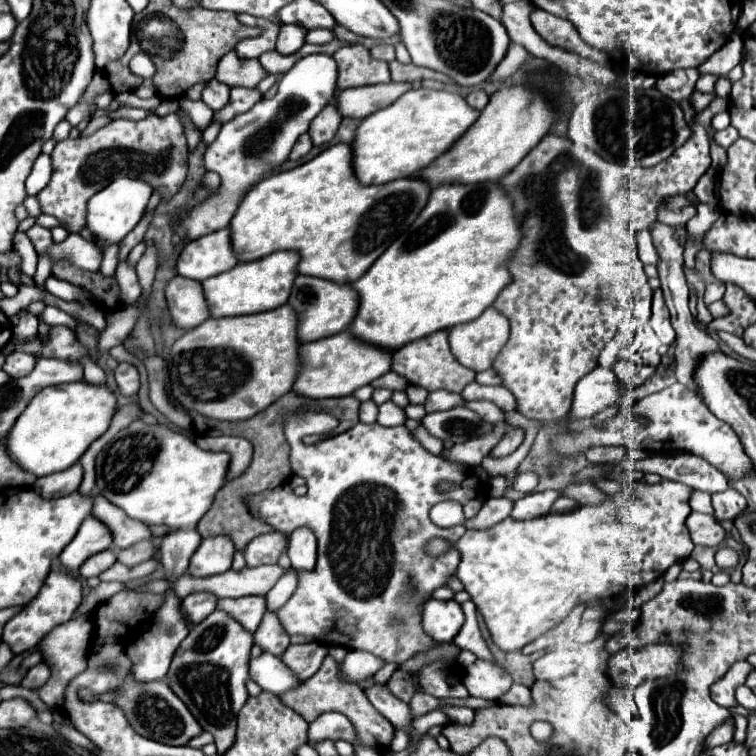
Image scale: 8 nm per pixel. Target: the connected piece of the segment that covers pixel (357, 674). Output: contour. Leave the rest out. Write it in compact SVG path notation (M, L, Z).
M348 651L340 669L346 679L350 679L354 683L362 683L362 681L370 679L382 665L384 665L384 661L378 661L378 657L374 659L370 653Z

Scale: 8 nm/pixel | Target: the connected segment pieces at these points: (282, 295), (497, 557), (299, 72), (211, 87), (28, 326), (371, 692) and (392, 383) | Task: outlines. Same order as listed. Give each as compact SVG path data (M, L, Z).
M274 251L258 261L238 263L234 269L208 277L202 281L206 301L210 305L212 317L234 317L234 315L250 315L276 309L284 305L290 297L294 279L298 277L300 255L294 251Z
M642 481L636 491L624 489L598 507L584 505L570 513L548 513L528 521L508 517L488 529L470 529L456 543L456 549L462 553L456 577L482 613L496 647L506 653L520 651L566 619L576 605L614 599L622 591L638 591L660 579L670 565L688 557L694 549L688 529L684 529L684 521L692 511L688 505L690 491L680 483L662 481L648 485Z
M326 53L306 55L294 63L294 67L280 79L278 93L272 99L260 99L248 113L234 117L224 123L220 135L212 145L206 147L204 165L208 171L216 171L222 177L218 193L194 207L182 221L190 239L208 235L216 229L230 225L238 203L264 173L282 165L296 139L308 131L310 121L332 101L337 88L338 67L336 61Z
M216 79L208 81L204 91L202 91L202 101L214 111L222 109L228 103L228 97L230 97L230 89L224 87L224 83L220 83Z
M24 313L20 323L14 327L14 339L16 341L30 341L36 337L38 331L38 319L30 313Z
M372 685L372 687L368 687L364 693L366 693L368 701L376 707L376 711L378 711L380 715L384 715L392 725L402 727L402 729L406 729L406 731L410 733L412 717L410 717L410 707L408 707L408 703L396 699L396 697L388 691L388 687L384 687L384 685Z
M390 371L390 373L382 375L382 377L378 377L378 379L372 383L372 387L384 387L384 389L390 389L390 391L406 391L408 381L402 379L398 373Z

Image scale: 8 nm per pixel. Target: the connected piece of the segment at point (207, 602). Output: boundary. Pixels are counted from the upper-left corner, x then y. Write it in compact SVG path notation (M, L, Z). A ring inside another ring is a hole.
M206 591L190 593L188 597L182 599L182 605L194 625L204 621L216 609L216 603L218 603L218 597L214 593L206 593Z

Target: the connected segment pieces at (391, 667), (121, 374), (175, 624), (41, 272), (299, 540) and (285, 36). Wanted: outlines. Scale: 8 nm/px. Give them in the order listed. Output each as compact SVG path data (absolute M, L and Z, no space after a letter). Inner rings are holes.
M386 664L373 676L375 684L386 684L396 669L398 669L396 664Z
M120 363L116 369L114 369L114 377L116 377L116 383L118 383L118 389L122 395L126 397L132 397L138 393L140 389L140 375L136 371L134 365L130 363Z
M166 591L166 599L162 609L152 617L150 625L146 627L144 635L140 639L136 639L136 643L128 645L128 657L134 663L134 677L138 683L148 683L148 681L158 681L164 679L168 673L168 667L172 663L172 657L178 649L178 645L182 643L182 639L188 635L188 627L182 619L180 613L180 599L176 595L172 595L170 591Z
M46 253L40 254L37 263L37 269L34 276L34 280L36 285L40 287L40 289L45 289L44 281L52 275L52 261L49 258L49 255Z
M300 527L290 535L288 557L296 569L310 571L316 565L316 537L310 527Z
M282 25L280 27L280 35L276 41L276 51L282 55L292 55L296 53L306 39L306 29L300 25Z

